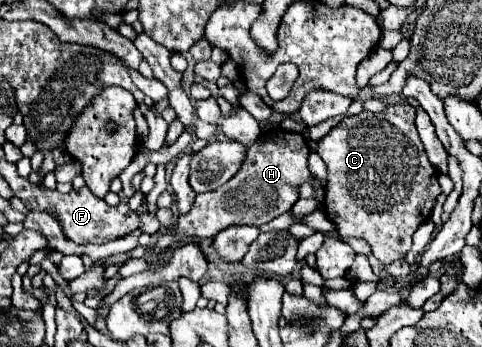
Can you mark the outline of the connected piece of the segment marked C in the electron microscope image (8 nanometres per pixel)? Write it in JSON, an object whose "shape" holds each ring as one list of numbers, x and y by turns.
{"shape":[[395,103,381,113,361,111,359,115,345,117,337,127,317,141,317,153,327,165,323,211,333,221,339,235,365,239,381,263,401,259,411,249,413,233,429,219,435,199,441,193,437,173,425,155,415,127,415,109,409,103]]}

